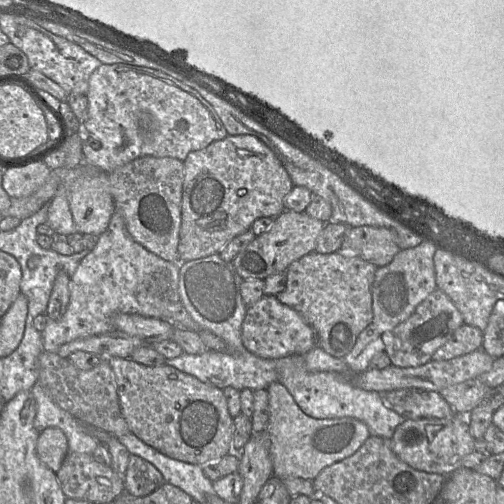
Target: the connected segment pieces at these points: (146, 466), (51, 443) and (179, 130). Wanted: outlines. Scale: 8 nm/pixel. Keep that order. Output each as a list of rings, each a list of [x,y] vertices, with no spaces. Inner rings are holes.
[[[131,455],[124,476],[125,492],[134,497],[151,494],[165,483],[161,472],[150,462]]]
[[[46,428],[38,437],[36,452],[40,461],[57,473],[68,454],[68,439],[61,429]]]
[[[100,65],[90,76],[86,97],[88,113],[87,119],[82,123],[83,163],[106,173],[146,156],[173,157],[183,162],[190,152],[202,150],[228,136],[212,105],[198,91],[189,87],[186,81],[166,72],[164,68],[152,70],[137,66]],[[87,137],[97,139],[101,143],[101,149],[92,149],[87,143]]]

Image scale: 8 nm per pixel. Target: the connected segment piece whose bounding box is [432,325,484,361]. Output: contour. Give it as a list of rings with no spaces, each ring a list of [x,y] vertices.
[[[468,325],[458,328],[433,355],[433,361],[446,361],[482,349],[484,332]]]

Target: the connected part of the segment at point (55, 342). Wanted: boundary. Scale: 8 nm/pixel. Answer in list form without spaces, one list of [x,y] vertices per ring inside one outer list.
[[[114,212],[107,230],[99,235],[96,247],[84,258],[71,277],[71,296],[65,314],[57,321],[47,316],[46,328],[41,332],[44,349],[57,353],[62,345],[75,339],[110,332],[114,330],[112,318],[118,313],[159,318],[196,332],[203,330],[192,319],[181,300],[171,302],[163,297],[168,289],[178,289],[178,280],[179,262],[164,260],[134,241],[126,228],[123,216],[119,212]]]

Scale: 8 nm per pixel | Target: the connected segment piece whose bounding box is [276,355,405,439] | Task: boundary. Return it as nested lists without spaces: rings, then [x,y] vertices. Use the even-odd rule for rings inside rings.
[[[303,355],[276,359],[276,372],[297,405],[308,416],[316,419],[351,417],[365,423],[371,436],[390,439],[396,428],[405,420],[383,400],[382,394],[357,387],[348,373],[308,372],[304,368]]]

